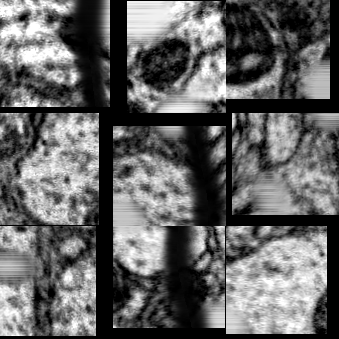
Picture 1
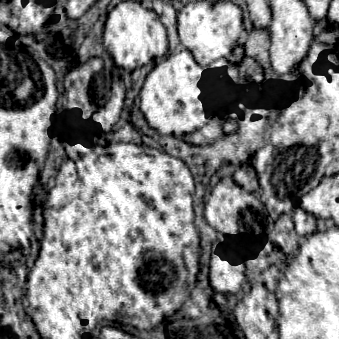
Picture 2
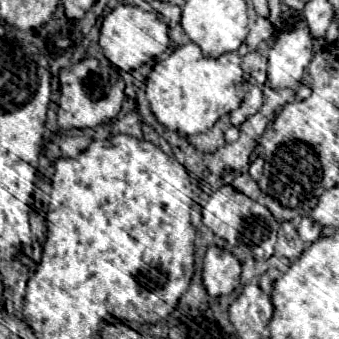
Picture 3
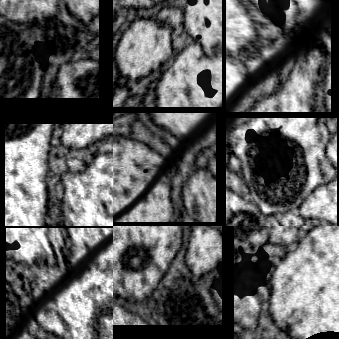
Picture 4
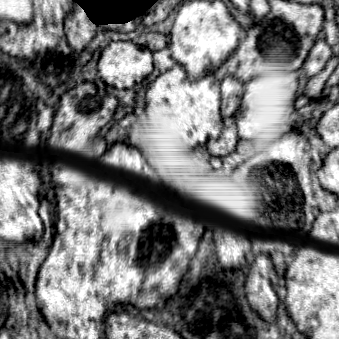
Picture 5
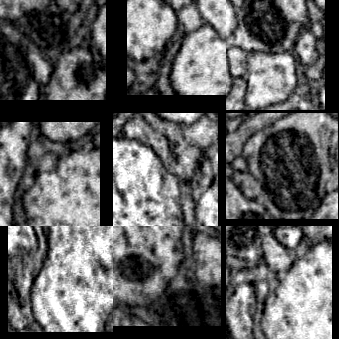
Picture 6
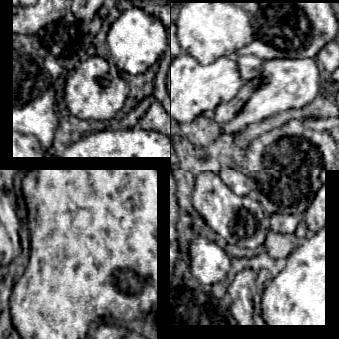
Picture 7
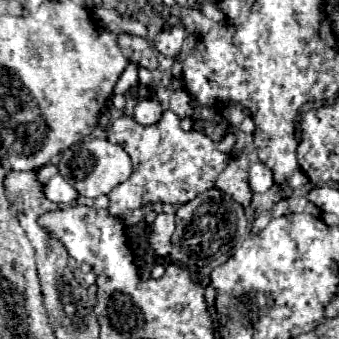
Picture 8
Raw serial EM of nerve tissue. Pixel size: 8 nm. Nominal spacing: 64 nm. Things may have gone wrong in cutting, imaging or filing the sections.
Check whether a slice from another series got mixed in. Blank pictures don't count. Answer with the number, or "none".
8

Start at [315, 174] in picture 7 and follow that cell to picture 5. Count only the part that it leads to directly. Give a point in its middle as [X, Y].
[279, 186]

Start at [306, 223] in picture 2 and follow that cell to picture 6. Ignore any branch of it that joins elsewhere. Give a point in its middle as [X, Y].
[288, 237]

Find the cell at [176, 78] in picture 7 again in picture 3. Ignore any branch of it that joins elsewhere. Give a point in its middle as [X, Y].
[188, 93]

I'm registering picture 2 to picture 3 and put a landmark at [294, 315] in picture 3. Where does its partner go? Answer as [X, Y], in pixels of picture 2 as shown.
[301, 318]

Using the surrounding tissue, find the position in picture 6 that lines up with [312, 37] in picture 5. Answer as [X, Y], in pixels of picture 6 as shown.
[292, 14]

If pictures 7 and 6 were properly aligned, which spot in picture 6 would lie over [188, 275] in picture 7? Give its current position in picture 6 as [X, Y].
[190, 276]

